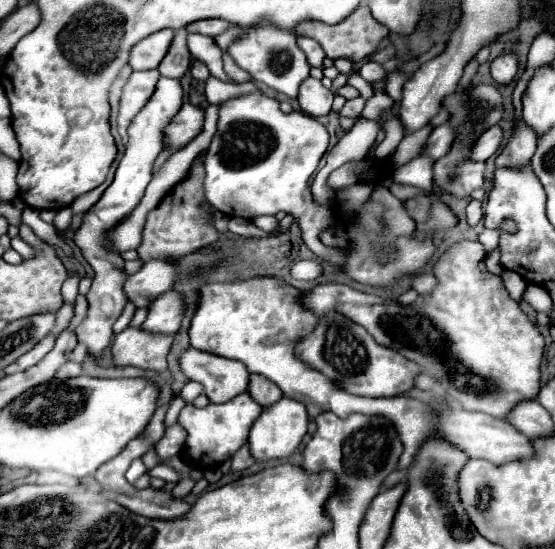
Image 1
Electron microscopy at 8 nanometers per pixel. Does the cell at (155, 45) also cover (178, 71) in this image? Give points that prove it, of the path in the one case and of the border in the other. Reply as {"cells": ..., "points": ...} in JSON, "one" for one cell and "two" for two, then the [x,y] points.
{"cells":"two","points":[[158,69],[158,66],[161,64],[161,61],[167,56],[168,50],[171,48],[173,39],[175,39],[175,31]]}

